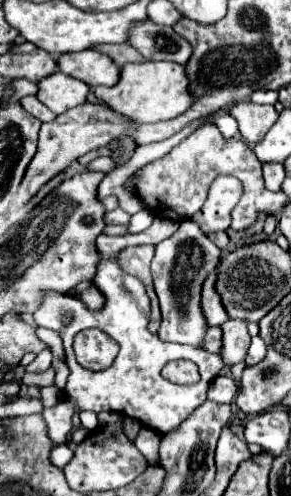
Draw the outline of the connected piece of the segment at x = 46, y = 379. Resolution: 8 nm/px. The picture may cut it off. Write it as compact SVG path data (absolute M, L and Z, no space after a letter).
M49 368L47 372L30 374L30 384L26 384L26 385L48 387L54 385L54 381L55 381L55 370L53 370L53 368Z

